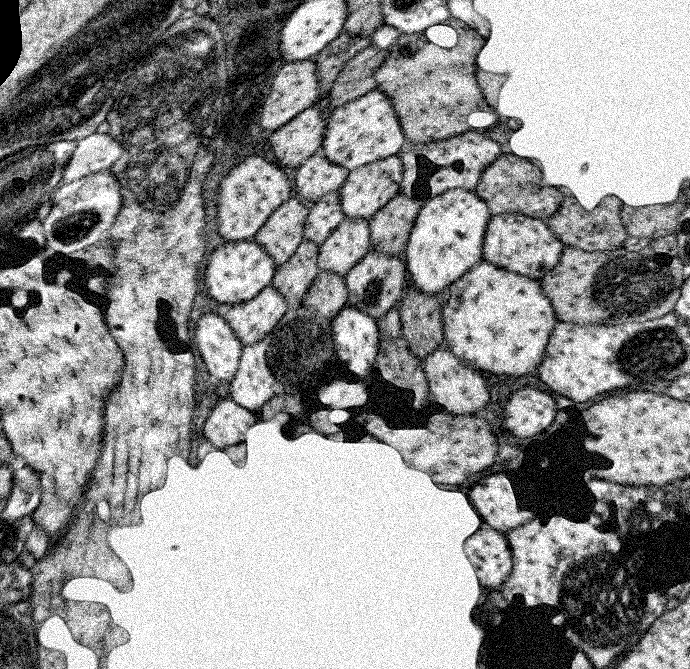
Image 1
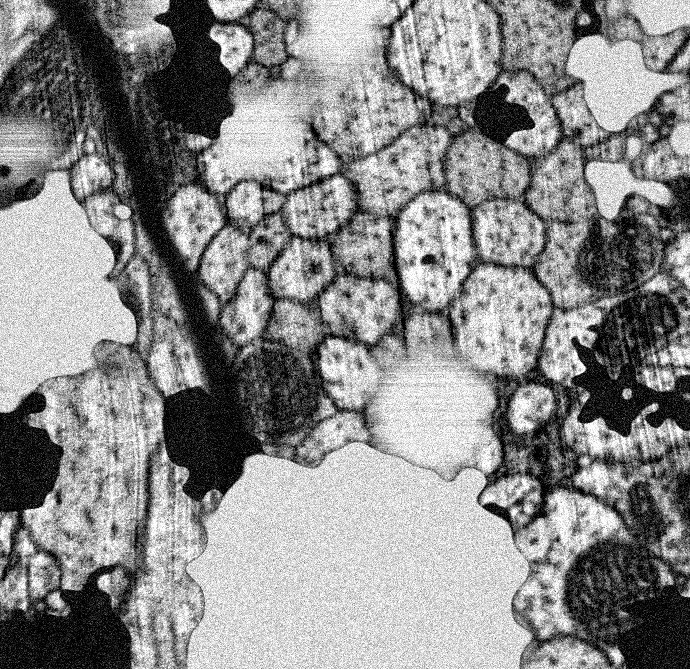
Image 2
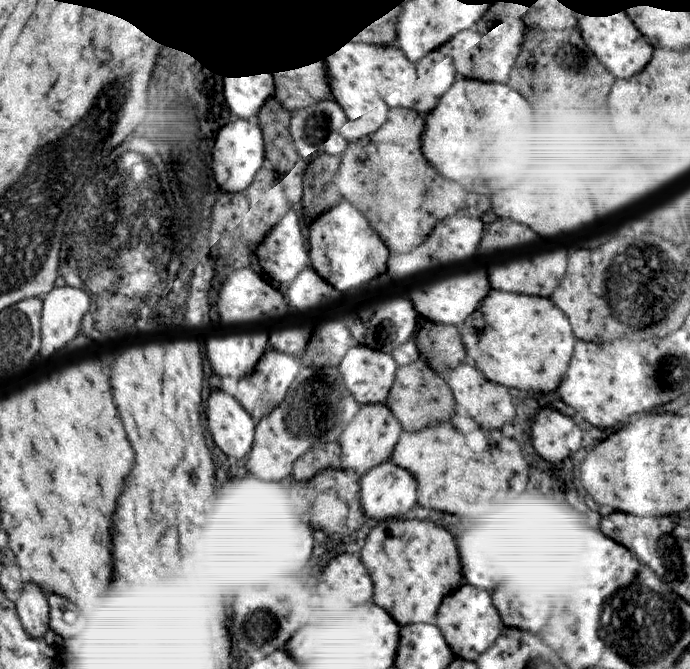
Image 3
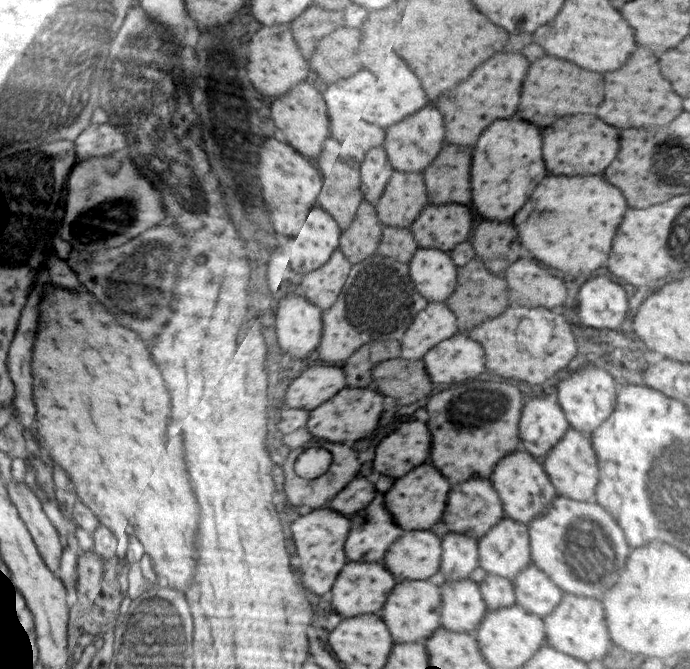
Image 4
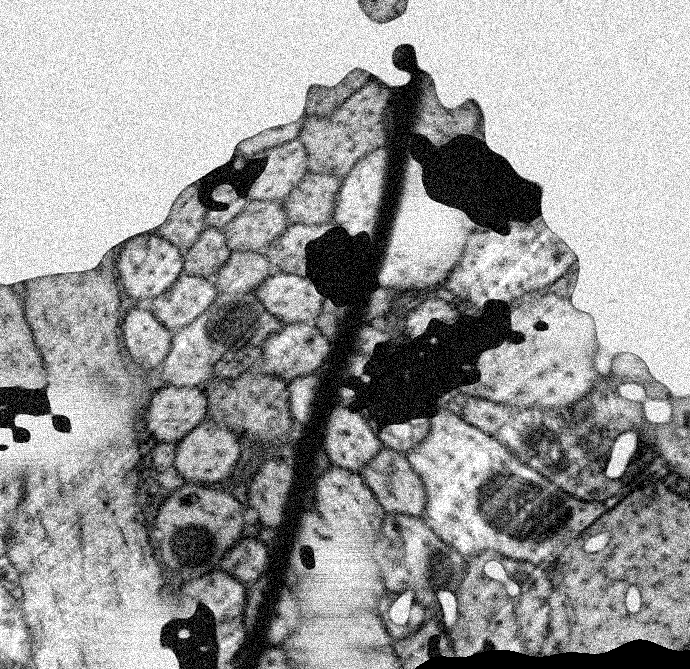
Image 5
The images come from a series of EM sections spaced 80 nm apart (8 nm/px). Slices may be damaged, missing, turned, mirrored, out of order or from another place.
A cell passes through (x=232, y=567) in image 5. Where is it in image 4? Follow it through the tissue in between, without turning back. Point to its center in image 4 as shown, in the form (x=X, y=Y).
(x=358, y=494)

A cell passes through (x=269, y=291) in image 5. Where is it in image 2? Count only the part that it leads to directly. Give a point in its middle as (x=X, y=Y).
(x=349, y=374)

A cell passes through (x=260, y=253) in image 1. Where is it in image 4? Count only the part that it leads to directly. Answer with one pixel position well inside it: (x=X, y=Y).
(x=310, y=241)

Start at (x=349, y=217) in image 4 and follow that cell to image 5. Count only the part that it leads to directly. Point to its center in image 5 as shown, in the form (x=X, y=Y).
(x=184, y=221)

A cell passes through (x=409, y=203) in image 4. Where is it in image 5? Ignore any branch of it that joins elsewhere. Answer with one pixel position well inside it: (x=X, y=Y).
(x=257, y=224)

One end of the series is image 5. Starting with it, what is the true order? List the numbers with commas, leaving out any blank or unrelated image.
5, 3, 1, 2, 4

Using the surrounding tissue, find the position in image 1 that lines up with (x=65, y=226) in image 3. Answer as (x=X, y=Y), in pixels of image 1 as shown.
(x=124, y=83)

